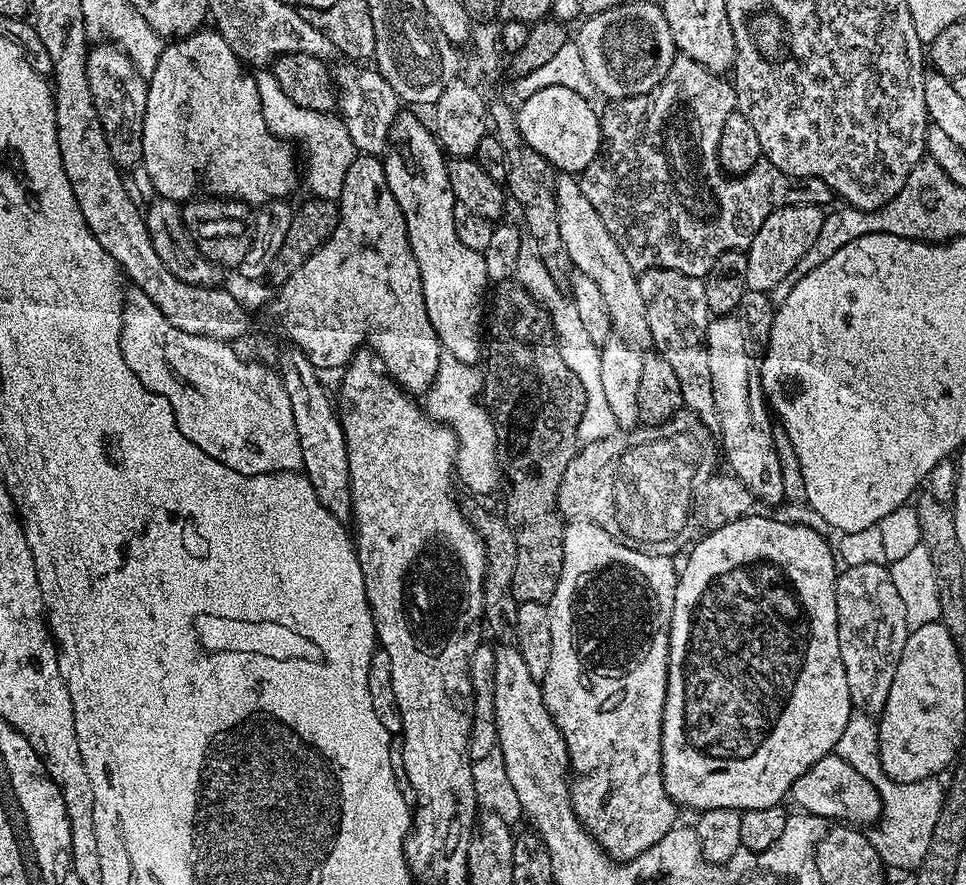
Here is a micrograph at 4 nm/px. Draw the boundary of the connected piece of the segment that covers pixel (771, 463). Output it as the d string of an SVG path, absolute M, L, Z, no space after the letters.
M735 315L709 319L708 357L710 382L714 386L714 406L720 419L718 444L722 452L724 448L724 456L732 467L728 467L731 475L740 480L753 501L769 506L784 503L782 466L778 466L778 454L772 441L774 420L764 399L760 373L748 350L746 329Z

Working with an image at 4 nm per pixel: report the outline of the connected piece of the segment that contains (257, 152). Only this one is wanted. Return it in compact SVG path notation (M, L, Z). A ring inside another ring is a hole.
M201 30L165 43L162 58L158 58L158 66L154 70L154 74L147 77L147 82L146 118L142 126L142 154L144 155L142 169L144 168L145 174L148 175L149 182L156 187L156 190L154 190L156 196L167 196L170 200L187 202L197 194L203 194L208 198L242 200L249 206L263 206L270 203L271 200L291 197L291 192L296 188L296 180L298 184L297 153L296 156L292 153L293 145L289 141L275 136L266 126L266 118L262 118L262 102L258 98L255 75L237 58L234 50L230 50L226 38L222 38L220 32Z

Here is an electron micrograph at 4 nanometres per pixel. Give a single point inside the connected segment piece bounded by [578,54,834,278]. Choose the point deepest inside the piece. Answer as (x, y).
(656, 181)

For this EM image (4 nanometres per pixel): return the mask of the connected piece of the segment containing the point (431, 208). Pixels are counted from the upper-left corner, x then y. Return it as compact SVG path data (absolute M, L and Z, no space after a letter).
M401 111L392 124L388 147L382 157L386 182L390 186L392 200L398 202L406 222L410 250L414 250L414 262L418 262L418 274L422 278L426 314L430 314L430 326L434 326L434 334L438 334L441 349L445 353L454 351L461 359L472 360L477 350L477 324L480 321L480 299L483 298L481 289L490 284L484 253L470 250L470 246L458 240L458 230L454 226L454 210L458 202L454 198L454 190L450 190L446 153L433 129L429 125L427 128L412 112L415 111Z

